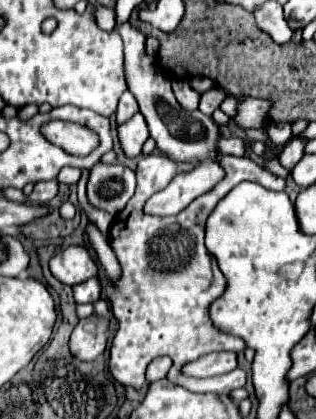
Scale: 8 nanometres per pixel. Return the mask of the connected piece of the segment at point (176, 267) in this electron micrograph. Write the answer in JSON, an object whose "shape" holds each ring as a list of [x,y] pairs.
{"shape":[[[163,154],[143,156],[137,164],[137,190],[123,212],[115,216],[111,226],[111,248],[115,250],[123,276],[115,284],[115,292],[109,296],[113,306],[113,314],[119,320],[117,334],[111,344],[111,360],[109,372],[123,386],[143,388],[145,386],[145,368],[151,360],[159,356],[169,356],[173,360],[173,368],[169,370],[169,380],[179,384],[191,392],[215,392],[229,394],[235,388],[243,388],[247,374],[237,368],[231,374],[213,376],[211,380],[193,380],[181,374],[183,364],[197,360],[203,354],[217,350],[245,350],[245,342],[233,334],[223,334],[217,326],[213,326],[209,318],[209,306],[225,292],[227,280],[221,274],[215,258],[205,248],[205,222],[211,210],[217,206],[221,198],[225,198],[233,186],[241,182],[257,182],[271,190],[285,190],[287,182],[261,166],[257,166],[249,158],[235,156],[219,156],[221,168],[227,172],[223,182],[215,186],[207,196],[191,202],[177,216],[149,216],[143,212],[147,198],[155,192],[163,190],[179,172],[191,170],[191,164],[171,162]]]}

